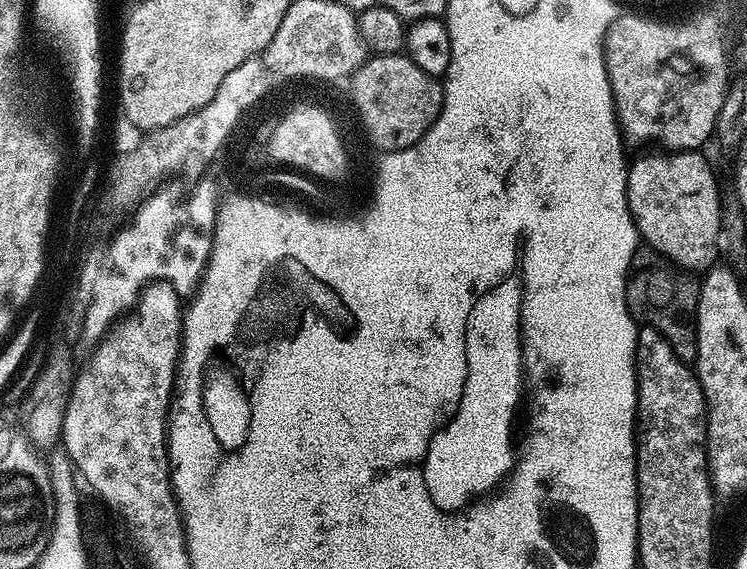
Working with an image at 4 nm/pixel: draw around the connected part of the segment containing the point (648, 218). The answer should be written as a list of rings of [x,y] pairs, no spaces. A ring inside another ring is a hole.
[[[660,150],[657,156],[632,160],[628,169],[628,209],[639,239],[665,260],[689,274],[703,274],[717,263],[716,243],[722,225],[720,188],[708,160],[700,150]]]

